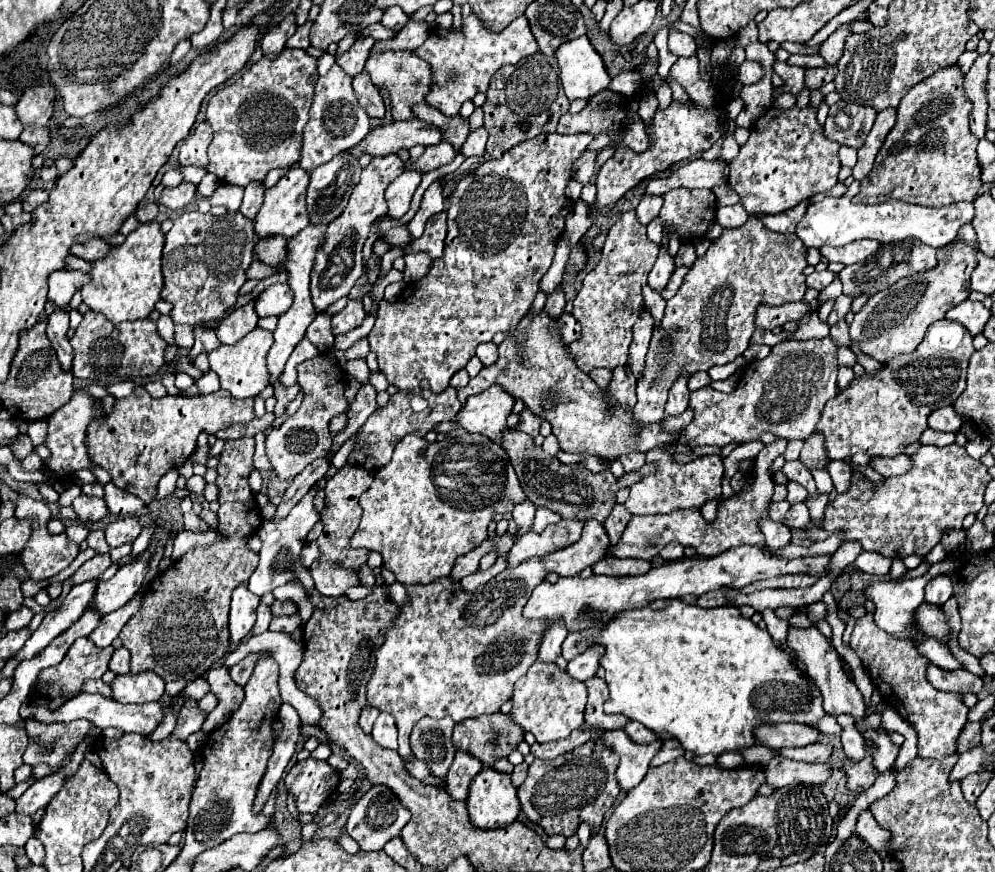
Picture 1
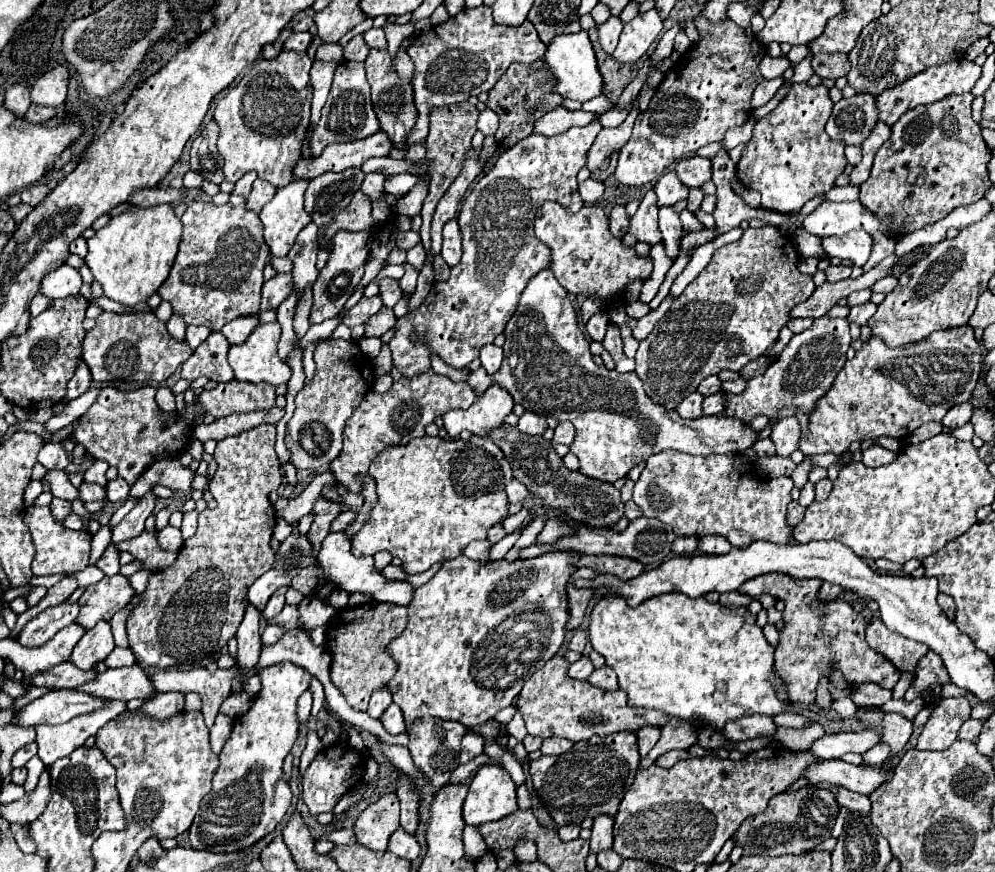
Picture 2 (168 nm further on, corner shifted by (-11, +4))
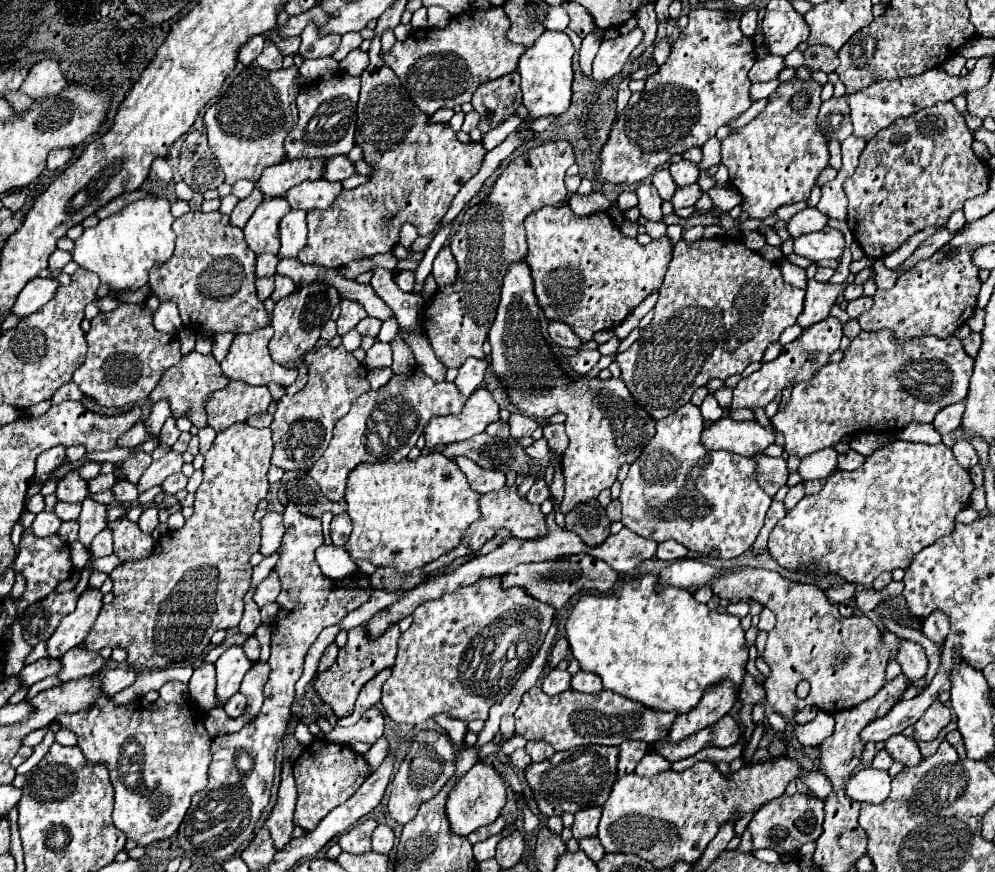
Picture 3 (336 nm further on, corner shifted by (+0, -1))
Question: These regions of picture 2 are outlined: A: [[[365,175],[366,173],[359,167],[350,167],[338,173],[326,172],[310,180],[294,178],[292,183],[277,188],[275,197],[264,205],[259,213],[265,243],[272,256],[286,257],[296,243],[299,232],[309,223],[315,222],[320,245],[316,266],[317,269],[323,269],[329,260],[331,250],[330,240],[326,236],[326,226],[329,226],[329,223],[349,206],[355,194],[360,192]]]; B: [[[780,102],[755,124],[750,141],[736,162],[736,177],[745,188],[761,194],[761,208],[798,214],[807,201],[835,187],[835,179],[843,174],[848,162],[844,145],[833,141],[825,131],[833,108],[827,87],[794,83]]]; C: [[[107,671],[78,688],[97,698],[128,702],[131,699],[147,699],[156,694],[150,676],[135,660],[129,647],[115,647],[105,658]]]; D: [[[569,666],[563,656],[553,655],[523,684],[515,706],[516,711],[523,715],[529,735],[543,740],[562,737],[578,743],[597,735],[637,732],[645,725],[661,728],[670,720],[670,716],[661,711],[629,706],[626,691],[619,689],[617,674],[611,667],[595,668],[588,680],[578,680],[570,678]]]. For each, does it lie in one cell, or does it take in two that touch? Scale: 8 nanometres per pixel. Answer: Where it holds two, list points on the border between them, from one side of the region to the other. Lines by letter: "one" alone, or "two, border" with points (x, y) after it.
A: two, border (309, 180), (304, 192), (303, 206), (312, 221)
B: one
C: two, border (136, 664), (122, 666), (109, 668)
D: two, border (587, 681), (609, 691), (618, 690)

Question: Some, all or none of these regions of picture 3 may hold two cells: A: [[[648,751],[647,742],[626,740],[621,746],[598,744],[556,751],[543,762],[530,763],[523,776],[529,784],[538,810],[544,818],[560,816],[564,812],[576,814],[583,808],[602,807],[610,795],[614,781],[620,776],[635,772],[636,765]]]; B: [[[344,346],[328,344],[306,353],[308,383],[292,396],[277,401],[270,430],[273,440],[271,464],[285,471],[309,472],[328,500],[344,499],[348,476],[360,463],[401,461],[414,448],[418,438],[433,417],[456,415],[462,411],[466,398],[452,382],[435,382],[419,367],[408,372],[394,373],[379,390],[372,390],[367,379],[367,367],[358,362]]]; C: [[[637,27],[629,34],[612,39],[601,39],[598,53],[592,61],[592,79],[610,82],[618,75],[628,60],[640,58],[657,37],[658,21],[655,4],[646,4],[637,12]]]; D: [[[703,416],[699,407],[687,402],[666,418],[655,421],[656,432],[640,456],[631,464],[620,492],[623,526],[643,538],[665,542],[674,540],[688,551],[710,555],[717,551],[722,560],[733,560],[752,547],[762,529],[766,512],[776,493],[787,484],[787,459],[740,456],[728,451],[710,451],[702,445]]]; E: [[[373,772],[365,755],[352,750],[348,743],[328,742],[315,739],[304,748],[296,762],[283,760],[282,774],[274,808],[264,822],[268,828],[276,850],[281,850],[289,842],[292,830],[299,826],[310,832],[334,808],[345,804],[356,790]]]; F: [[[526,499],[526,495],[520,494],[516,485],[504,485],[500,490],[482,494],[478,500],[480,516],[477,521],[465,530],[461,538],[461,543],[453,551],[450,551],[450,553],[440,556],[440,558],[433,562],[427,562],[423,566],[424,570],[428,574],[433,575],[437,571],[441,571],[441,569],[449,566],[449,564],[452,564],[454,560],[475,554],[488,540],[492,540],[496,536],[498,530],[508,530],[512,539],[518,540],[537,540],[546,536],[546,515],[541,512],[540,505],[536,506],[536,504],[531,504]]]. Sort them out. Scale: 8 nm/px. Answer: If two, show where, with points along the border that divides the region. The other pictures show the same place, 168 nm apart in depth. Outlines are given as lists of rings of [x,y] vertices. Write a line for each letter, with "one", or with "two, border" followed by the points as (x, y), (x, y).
A: two, border (619, 747), (616, 763), (616, 773), (619, 776)
B: two, border (371, 389), (362, 393), (351, 404), (347, 412), (333, 425), (331, 440), (308, 471)
C: two, border (636, 27), (641, 30), (643, 35), (641, 42), (629, 54), (629, 59)
D: two, border (755, 457), (756, 469), (754, 471), (757, 484), (772, 499)
E: two, border (293, 763), (292, 774), (296, 787), (296, 802), (292, 816), (294, 826)
F: one

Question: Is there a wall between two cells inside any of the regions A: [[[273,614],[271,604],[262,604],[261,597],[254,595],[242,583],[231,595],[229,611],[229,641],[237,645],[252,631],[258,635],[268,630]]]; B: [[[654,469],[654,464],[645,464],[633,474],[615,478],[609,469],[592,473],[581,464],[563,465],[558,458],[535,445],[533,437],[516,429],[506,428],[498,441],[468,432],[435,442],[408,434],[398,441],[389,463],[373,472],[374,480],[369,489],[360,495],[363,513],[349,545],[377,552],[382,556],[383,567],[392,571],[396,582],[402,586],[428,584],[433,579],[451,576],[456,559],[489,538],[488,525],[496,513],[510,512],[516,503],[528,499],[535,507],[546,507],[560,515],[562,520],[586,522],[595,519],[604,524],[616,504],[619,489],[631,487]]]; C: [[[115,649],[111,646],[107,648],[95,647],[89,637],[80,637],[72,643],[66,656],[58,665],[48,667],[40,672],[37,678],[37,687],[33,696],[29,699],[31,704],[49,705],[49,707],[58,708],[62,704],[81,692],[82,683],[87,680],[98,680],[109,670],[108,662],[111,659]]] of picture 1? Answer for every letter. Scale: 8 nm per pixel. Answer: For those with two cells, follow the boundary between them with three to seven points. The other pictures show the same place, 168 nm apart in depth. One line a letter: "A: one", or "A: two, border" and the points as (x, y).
A: two, border (260, 601), (256, 607), (256, 617), (251, 630)
B: two, border (498, 441), (513, 467), (517, 481), (527, 498)
C: one

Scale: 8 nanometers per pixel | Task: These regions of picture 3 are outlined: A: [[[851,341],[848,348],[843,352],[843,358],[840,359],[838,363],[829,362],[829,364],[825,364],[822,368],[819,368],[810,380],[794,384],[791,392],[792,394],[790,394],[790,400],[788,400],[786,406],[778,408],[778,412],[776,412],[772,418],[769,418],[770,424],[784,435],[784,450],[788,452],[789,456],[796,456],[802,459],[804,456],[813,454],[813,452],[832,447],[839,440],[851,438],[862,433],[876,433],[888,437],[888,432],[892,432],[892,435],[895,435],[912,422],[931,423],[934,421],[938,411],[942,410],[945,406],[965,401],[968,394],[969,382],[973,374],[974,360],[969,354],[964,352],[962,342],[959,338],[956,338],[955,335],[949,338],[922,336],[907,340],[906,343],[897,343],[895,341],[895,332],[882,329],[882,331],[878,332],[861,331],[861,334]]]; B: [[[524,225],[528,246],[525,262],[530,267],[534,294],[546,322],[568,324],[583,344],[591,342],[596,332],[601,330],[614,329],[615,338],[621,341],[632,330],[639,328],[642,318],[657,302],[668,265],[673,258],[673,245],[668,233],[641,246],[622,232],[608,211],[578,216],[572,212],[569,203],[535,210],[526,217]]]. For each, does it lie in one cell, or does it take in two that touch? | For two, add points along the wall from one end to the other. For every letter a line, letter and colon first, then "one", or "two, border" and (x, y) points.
A: one
B: two, border (658, 293), (656, 291), (650, 293), (613, 328)

